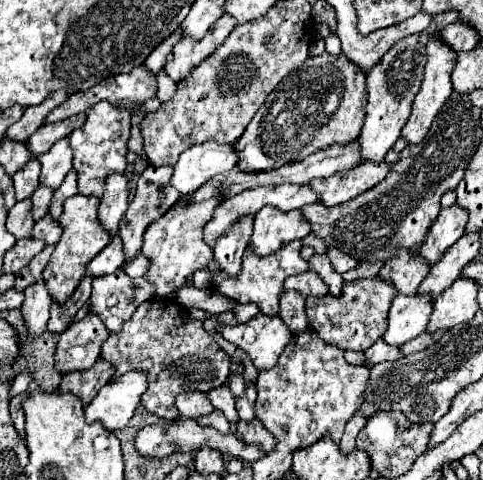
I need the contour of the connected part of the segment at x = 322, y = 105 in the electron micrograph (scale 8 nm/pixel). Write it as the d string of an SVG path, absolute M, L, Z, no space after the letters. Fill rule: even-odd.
M328 53L308 57L268 93L260 111L234 143L234 153L238 155L236 167L262 173L302 161L306 155L332 145L350 145L362 129L362 99L366 99L364 77L354 63L346 63L342 53L338 57Z

